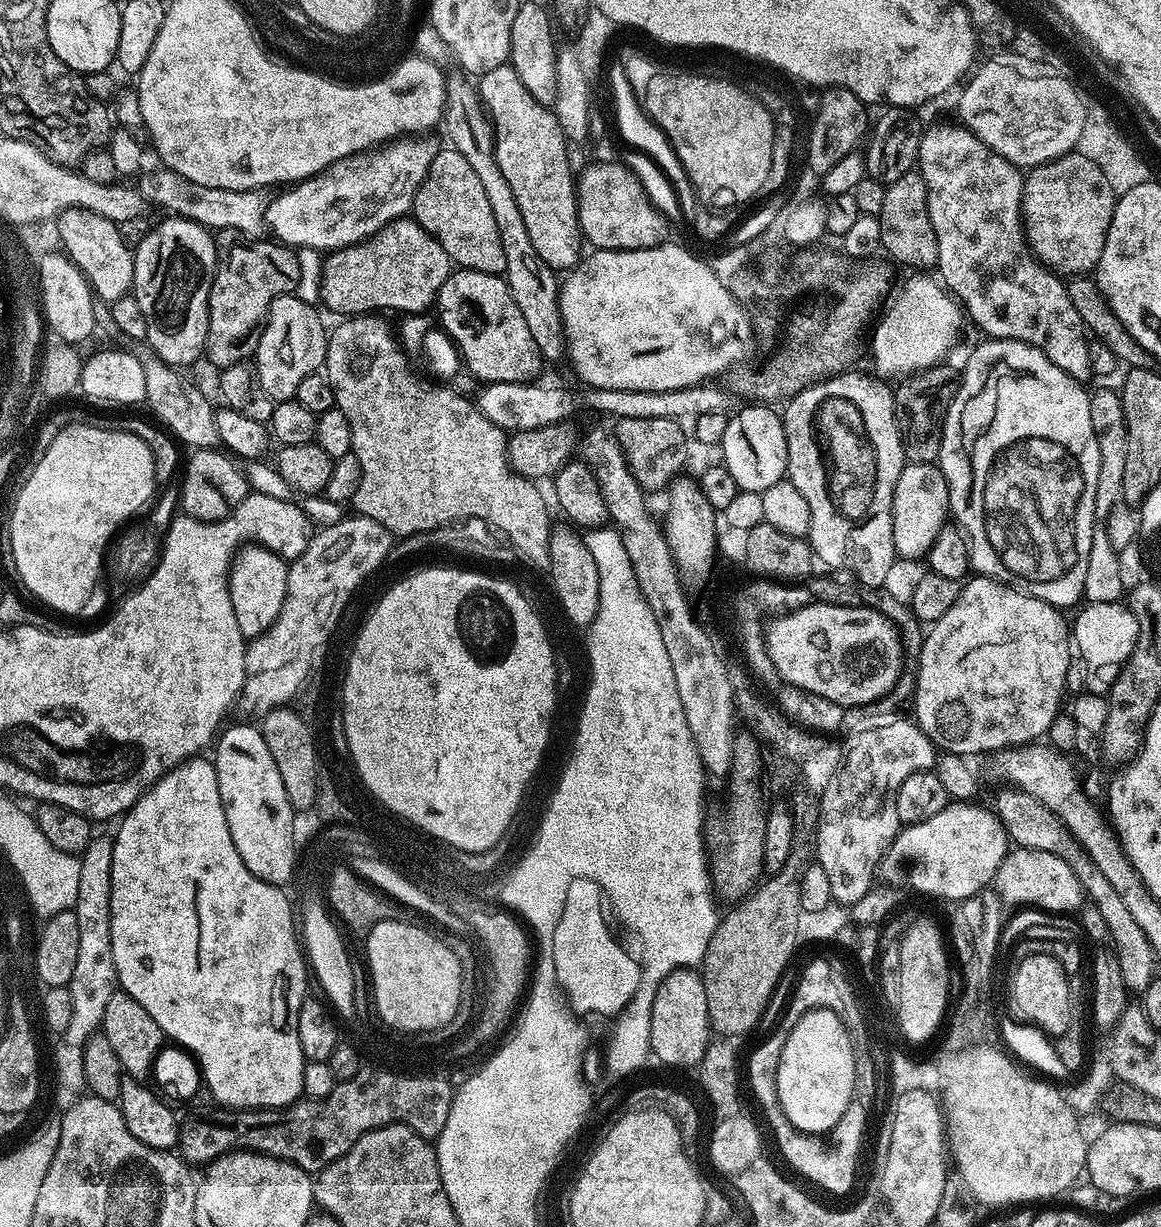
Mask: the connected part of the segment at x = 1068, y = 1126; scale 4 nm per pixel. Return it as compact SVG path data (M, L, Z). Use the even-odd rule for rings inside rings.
M988 1048L985 1052L976 1052L968 1060L968 1080L964 1080L960 1084L960 1088L956 1088L948 1096L948 1104L946 1100L946 1140L950 1145L950 1156L954 1161L955 1167L964 1176L966 1183L970 1186L970 1190L976 1195L981 1205L986 1204L1014 1204L1010 1206L1032 1206L1035 1200L1046 1200L1048 1202L1051 1196L1060 1196L1069 1191L1074 1184L1077 1183L1085 1175L1086 1165L1088 1163L1088 1145L1089 1141L1084 1140L1084 1132L1080 1129L1077 1113L1067 1099L1060 1097L1060 1092L1047 1079L1037 1078L1035 1075L1029 1074L1007 1051L995 1052L994 1049Z

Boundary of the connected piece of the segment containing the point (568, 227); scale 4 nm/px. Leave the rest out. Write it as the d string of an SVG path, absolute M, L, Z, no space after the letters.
M511 63L490 70L485 76L479 77L478 84L478 99L494 129L496 161L506 182L510 182L510 190L514 190L514 202L518 202L518 210L522 210L522 222L526 222L526 234L530 234L530 242L534 245L534 250L538 250L538 258L542 258L542 262L546 262L546 266L553 270L575 268L582 259L582 233L576 205L577 181L567 160L567 143L562 134L562 126L558 126L555 111L531 96L530 90L522 86Z

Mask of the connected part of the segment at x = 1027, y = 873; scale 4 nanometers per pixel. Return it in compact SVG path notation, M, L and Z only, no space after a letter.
M1013 847L998 866L994 888L1005 905L1031 906L1053 914L1076 914L1085 907L1086 895L1068 862L1046 850Z

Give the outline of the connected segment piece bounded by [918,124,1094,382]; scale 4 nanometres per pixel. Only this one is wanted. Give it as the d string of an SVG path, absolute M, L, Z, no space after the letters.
M940 124L937 128L928 126L925 127L924 134L920 138L918 172L924 177L925 184L928 187L930 221L933 223L934 233L937 234L938 240L938 256L935 267L938 271L940 270L941 277L939 276L939 279L941 281L943 281L942 279L945 280L943 283L960 301L967 319L971 323L973 320L985 332L983 334L985 337L993 340L1017 340L1018 342L1026 342L1030 346L1042 350L1042 354L1046 354L1046 358L1050 358L1050 362L1054 362L1054 366L1058 366L1058 370L1070 374L1070 378L1081 382L1088 382L1088 379L1093 379L1094 376L1093 345L1090 343L1090 333L1085 328L1082 318L1078 314L1078 310L1074 310L1074 302L1070 302L1065 281L1036 256L1028 242L1028 236L1024 227L1024 214L1021 211L1023 206L1025 173L1017 168L1015 164L1011 164L1006 158L1002 158L1002 154L998 154L994 150L987 148L970 129L963 126L955 127L950 124Z

